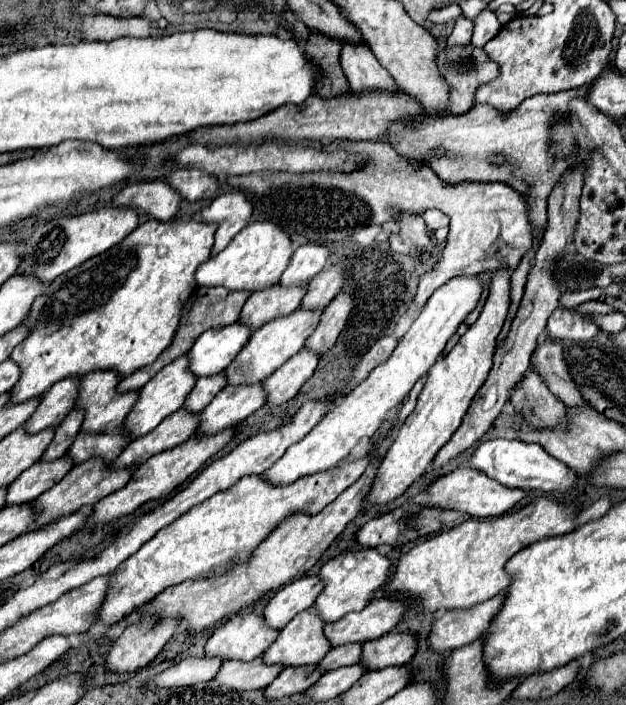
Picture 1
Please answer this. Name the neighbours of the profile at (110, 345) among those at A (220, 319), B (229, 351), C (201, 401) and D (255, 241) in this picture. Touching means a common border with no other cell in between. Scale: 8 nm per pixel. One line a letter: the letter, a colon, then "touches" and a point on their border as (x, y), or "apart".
A: touches (158, 355)
B: apart
C: apart
D: touches (196, 269)

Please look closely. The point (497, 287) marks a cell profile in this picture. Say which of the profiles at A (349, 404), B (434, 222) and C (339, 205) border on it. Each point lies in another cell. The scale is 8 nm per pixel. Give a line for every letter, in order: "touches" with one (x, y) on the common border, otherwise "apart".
A: touches (432, 365)
B: apart
C: touches (504, 265)

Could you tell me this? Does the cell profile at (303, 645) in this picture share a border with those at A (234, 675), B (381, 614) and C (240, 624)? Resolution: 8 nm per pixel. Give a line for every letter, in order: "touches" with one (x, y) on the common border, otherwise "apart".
A: touches (271, 664)
B: touches (326, 637)
C: touches (269, 644)

